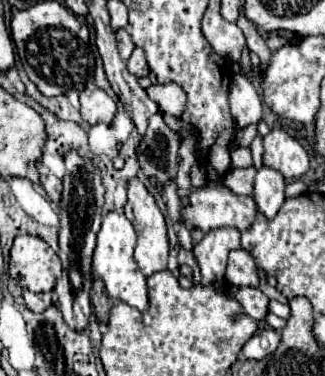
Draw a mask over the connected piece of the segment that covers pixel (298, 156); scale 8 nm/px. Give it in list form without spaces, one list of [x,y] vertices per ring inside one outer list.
[[[271,129],[265,135],[263,165],[283,173],[285,179],[299,179],[309,169],[309,155],[287,131]]]

